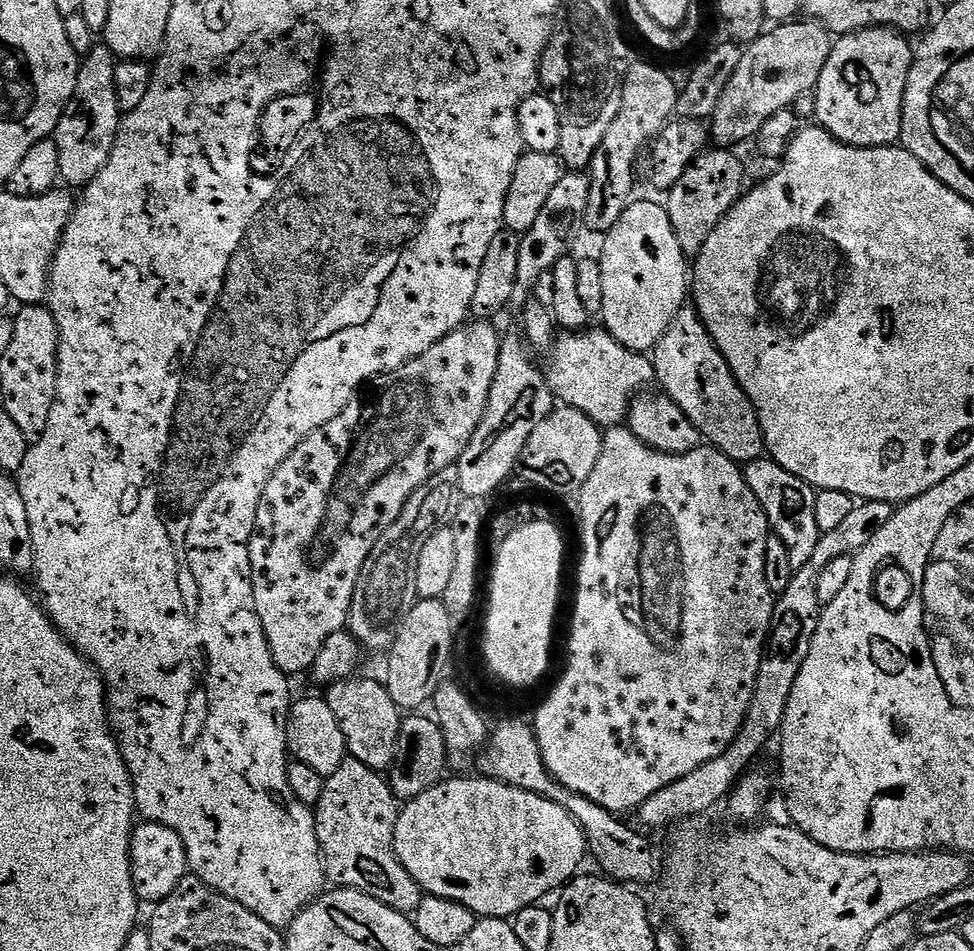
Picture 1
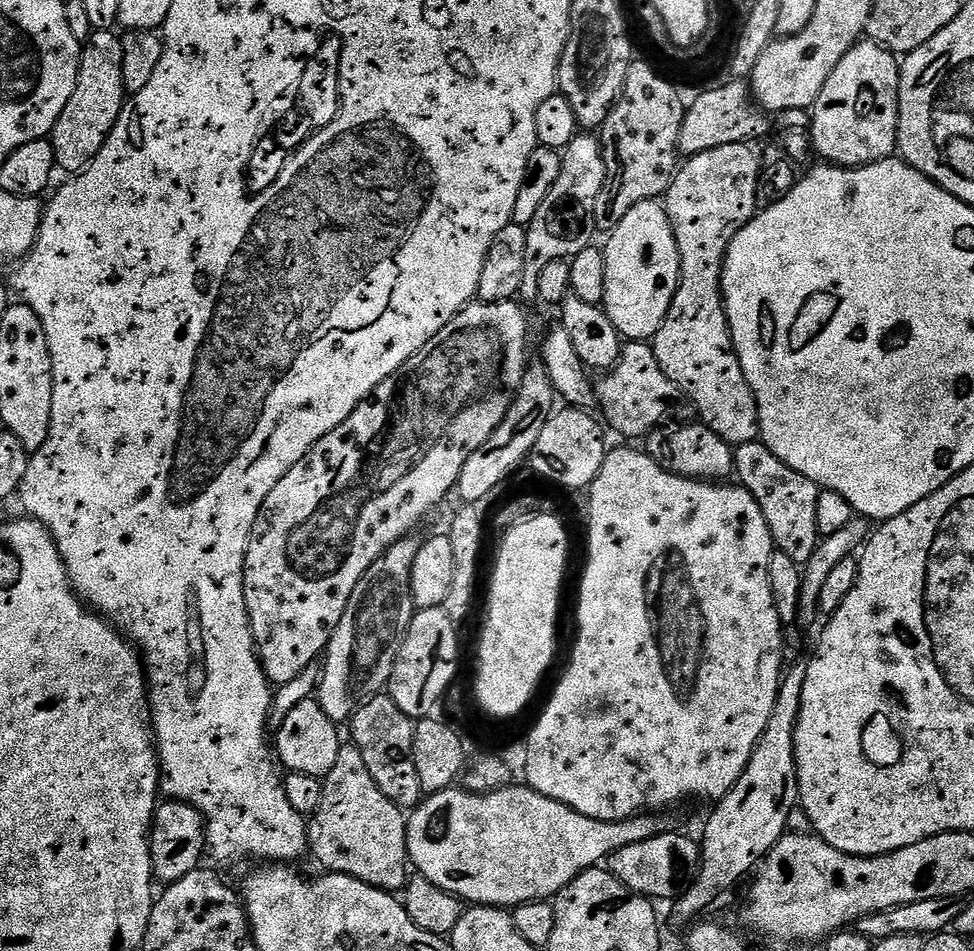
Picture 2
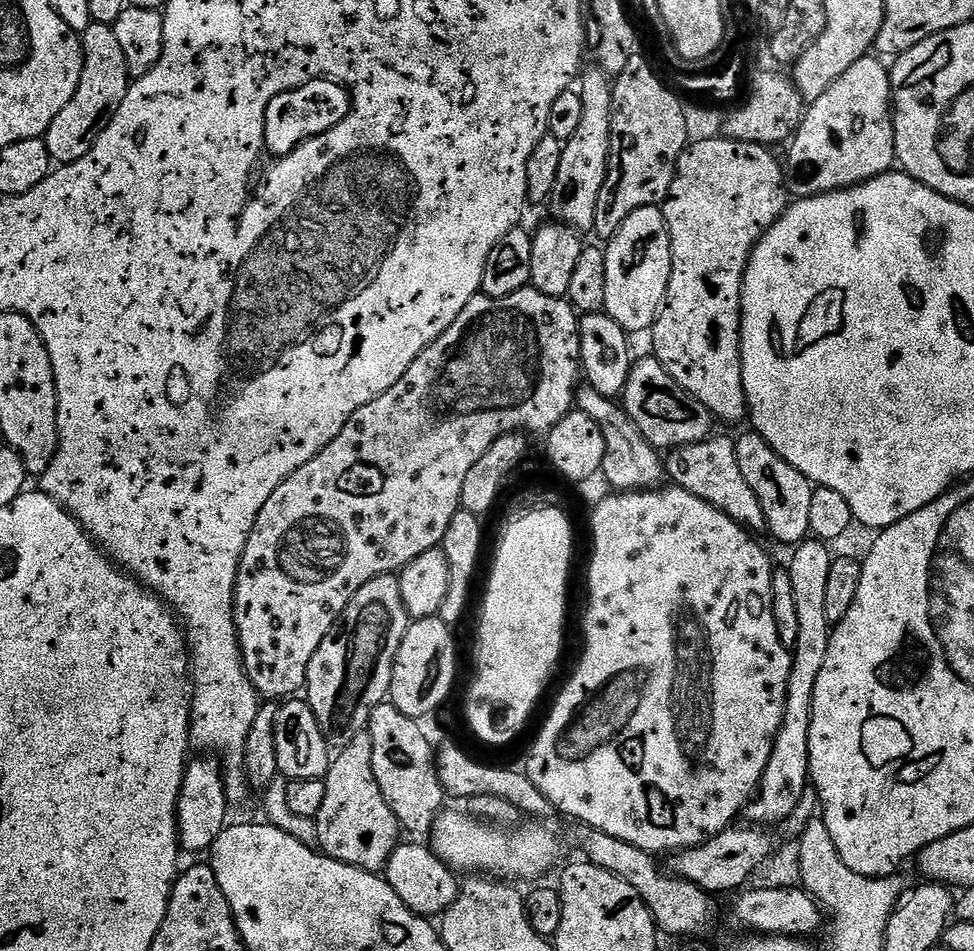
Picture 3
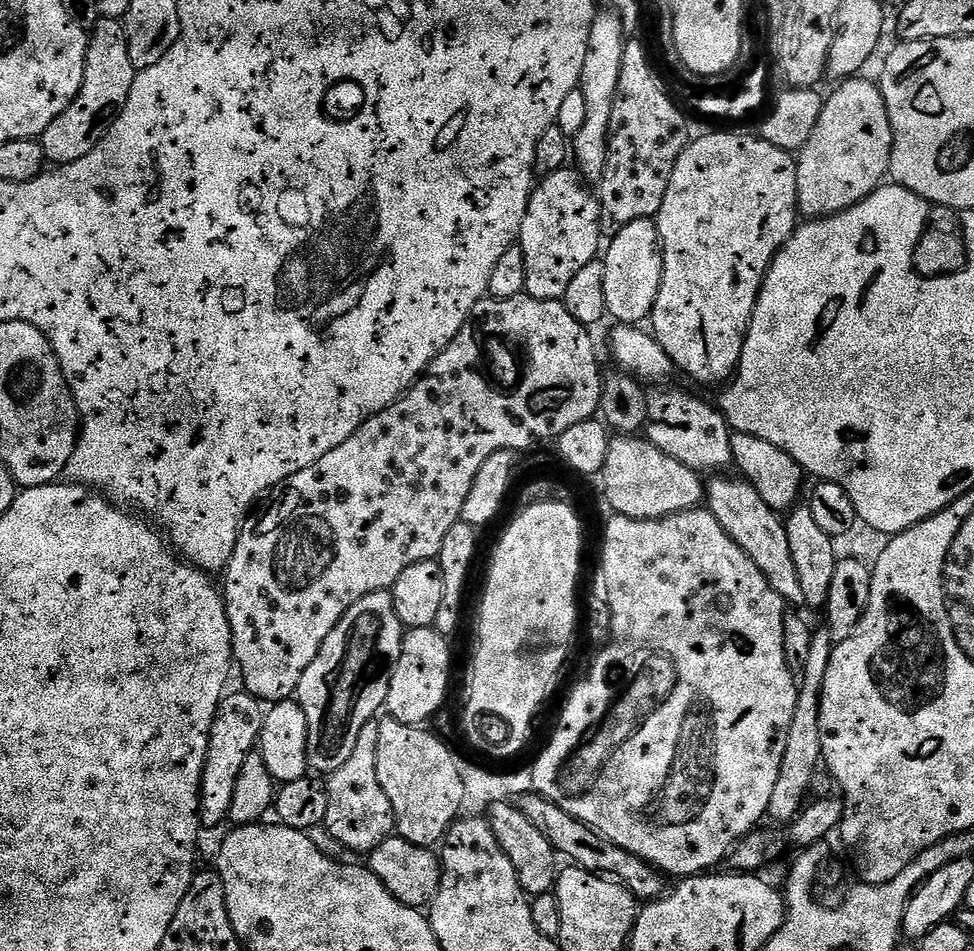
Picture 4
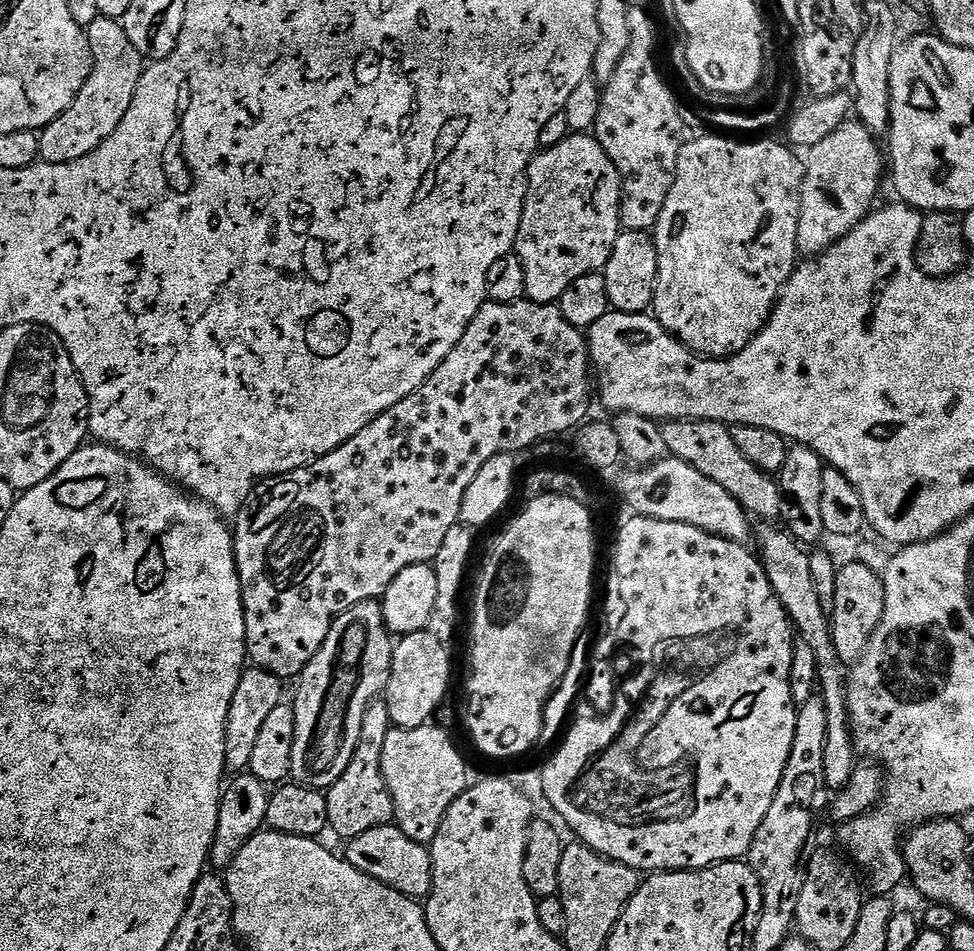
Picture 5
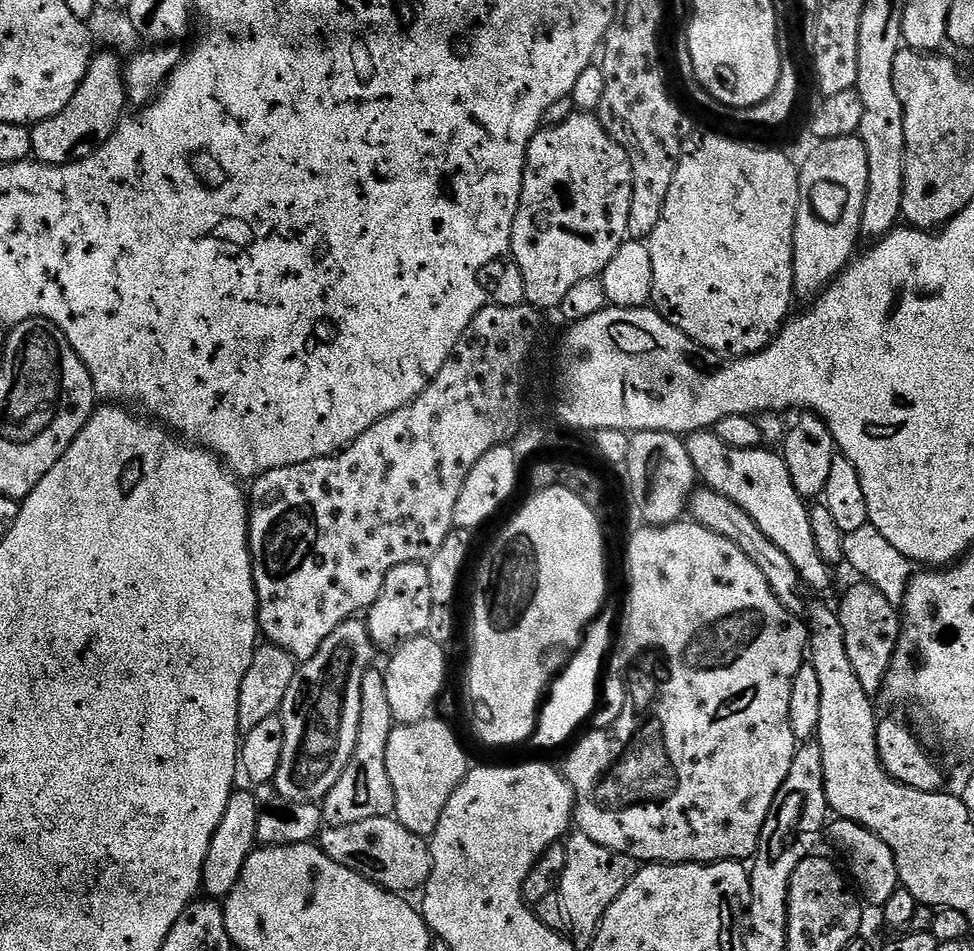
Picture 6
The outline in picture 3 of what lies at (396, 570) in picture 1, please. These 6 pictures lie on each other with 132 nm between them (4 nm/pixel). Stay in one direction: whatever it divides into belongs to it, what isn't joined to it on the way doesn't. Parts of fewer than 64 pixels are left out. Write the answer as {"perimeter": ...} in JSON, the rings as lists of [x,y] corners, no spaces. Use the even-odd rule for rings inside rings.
{"perimeter":[[[389,574],[366,582],[366,586],[354,594],[350,606],[346,606],[340,623],[322,638],[318,654],[310,658],[306,699],[314,710],[314,718],[318,718],[329,749],[345,748],[354,734],[367,729],[373,708],[389,699],[394,658],[409,623],[400,581]]]}

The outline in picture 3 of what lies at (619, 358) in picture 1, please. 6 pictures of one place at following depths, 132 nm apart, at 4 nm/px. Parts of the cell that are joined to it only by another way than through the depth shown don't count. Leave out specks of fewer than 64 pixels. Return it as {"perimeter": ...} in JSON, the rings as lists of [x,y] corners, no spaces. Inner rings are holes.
{"perimeter":[[[645,355],[645,360],[637,359],[632,365],[628,381],[624,387],[622,407],[628,417],[638,426],[638,430],[652,447],[657,450],[681,448],[687,444],[697,444],[713,435],[714,417],[698,398],[694,398],[657,362],[655,356]]]}

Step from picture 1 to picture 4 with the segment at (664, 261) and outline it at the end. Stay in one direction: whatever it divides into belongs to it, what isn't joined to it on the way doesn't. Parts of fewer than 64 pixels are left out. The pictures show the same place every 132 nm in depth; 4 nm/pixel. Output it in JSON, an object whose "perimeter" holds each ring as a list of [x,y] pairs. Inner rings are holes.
{"perimeter":[[[655,219],[635,220],[621,228],[619,232],[607,241],[606,251],[602,259],[606,266],[606,306],[608,316],[616,319],[620,326],[640,326],[652,315],[652,307],[658,298],[658,290],[662,286],[662,274],[664,273],[664,254],[660,250],[660,231],[656,229]]]}

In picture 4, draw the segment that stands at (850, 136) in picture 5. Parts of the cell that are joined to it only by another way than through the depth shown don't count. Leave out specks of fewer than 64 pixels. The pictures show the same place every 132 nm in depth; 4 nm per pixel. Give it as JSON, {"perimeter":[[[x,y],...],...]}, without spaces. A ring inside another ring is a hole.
{"perimeter":[[[851,78],[845,79],[837,88],[840,89],[832,97],[829,95],[825,99],[818,126],[814,126],[814,134],[810,134],[796,156],[798,212],[801,217],[813,220],[845,212],[850,210],[850,206],[862,202],[875,188],[885,183],[892,166],[892,127],[879,83]]]}

